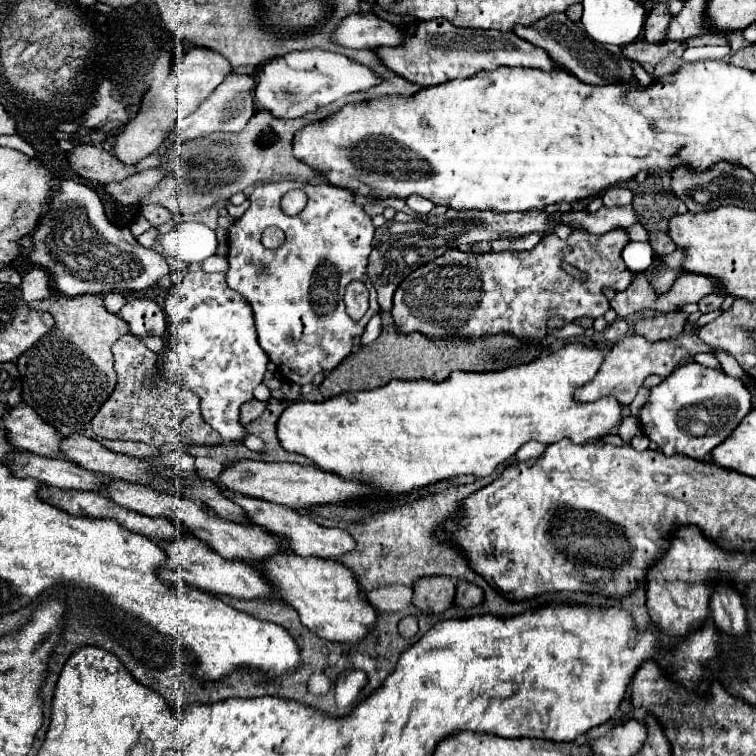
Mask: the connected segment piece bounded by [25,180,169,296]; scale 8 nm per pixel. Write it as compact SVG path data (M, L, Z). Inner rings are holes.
M59 180L57 196L51 198L51 208L47 216L39 222L37 230L33 232L35 248L25 256L33 266L41 266L51 274L53 288L63 296L79 296L79 294L107 294L107 292L121 292L121 290L143 290L147 286L157 284L157 280L169 274L167 260L149 248L143 248L129 228L113 226L105 214L101 198L95 190L85 184L73 180Z

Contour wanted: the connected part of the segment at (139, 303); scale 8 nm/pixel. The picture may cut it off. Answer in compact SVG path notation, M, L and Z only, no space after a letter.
M139 298L139 300L129 300L119 316L127 322L129 332L137 338L143 336L163 336L165 334L165 314L159 308L157 302L147 300L147 298Z

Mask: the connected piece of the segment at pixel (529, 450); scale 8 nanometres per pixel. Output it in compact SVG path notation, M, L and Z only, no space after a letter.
M527 442L517 454L515 454L515 460L529 460L529 458L539 458L543 452L545 452L545 444L539 444L539 442Z

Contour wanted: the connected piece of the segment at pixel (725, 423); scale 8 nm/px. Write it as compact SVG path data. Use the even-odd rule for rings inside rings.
M697 362L679 366L659 386L651 388L647 404L641 408L639 422L643 434L655 442L663 454L683 454L695 460L705 460L751 412L751 394L741 380L727 376L721 370L705 368Z

